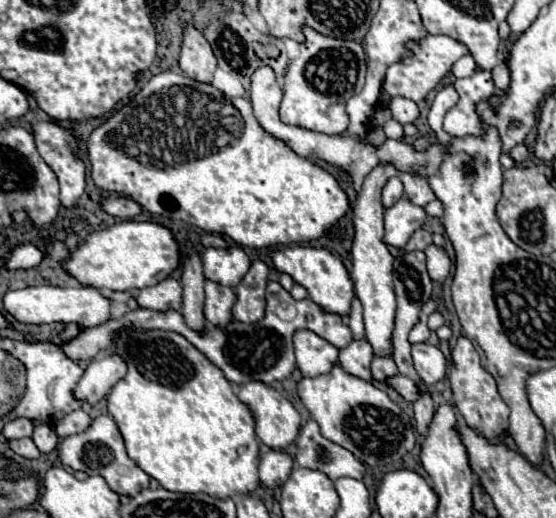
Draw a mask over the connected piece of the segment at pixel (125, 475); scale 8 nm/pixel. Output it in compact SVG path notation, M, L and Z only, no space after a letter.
M97 416L83 434L63 438L57 452L63 466L69 466L77 472L85 472L89 476L103 476L107 486L111 486L111 490L121 496L133 498L141 490L149 488L149 476L127 456L121 432L117 430L117 424L111 416Z

